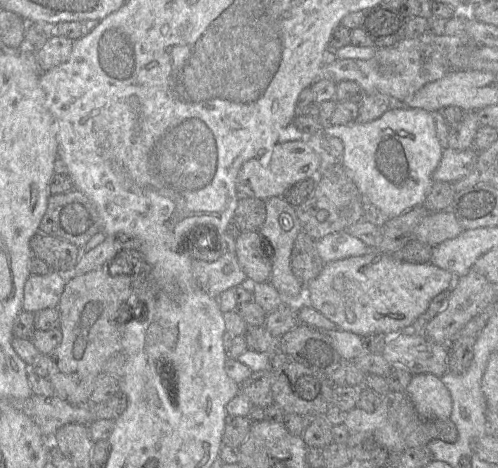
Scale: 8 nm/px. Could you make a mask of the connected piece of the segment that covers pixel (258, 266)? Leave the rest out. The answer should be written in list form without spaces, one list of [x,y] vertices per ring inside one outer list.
[[[258,231],[241,232],[235,241],[238,263],[247,278],[256,283],[268,282],[272,270],[270,243]]]

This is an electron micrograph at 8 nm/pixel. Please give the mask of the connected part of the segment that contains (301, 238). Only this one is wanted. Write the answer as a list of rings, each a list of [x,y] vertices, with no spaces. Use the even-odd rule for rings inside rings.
[[[301,230],[295,239],[291,253],[291,269],[305,287],[315,279],[324,263],[318,253],[316,241],[305,231]]]

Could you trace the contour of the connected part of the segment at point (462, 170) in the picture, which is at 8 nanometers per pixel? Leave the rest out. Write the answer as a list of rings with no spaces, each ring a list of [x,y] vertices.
[[[445,147],[442,158],[432,174],[433,181],[454,183],[467,176],[477,162],[479,152],[472,148],[454,150]]]

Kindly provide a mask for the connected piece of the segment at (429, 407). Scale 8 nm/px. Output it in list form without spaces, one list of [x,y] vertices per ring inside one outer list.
[[[432,374],[413,375],[405,393],[425,420],[448,420],[452,398],[441,379]]]

